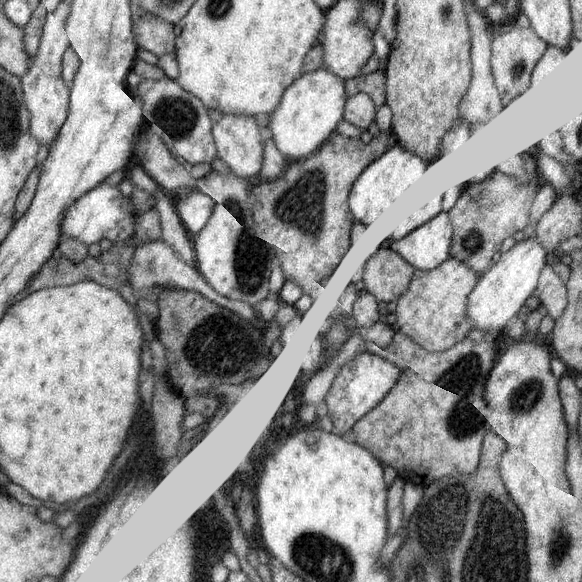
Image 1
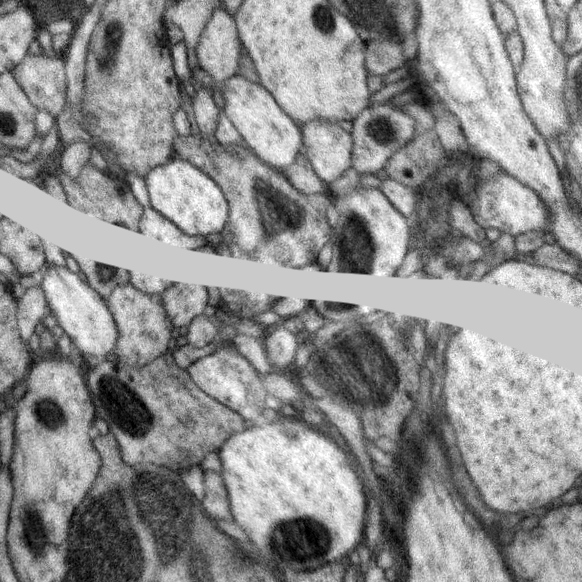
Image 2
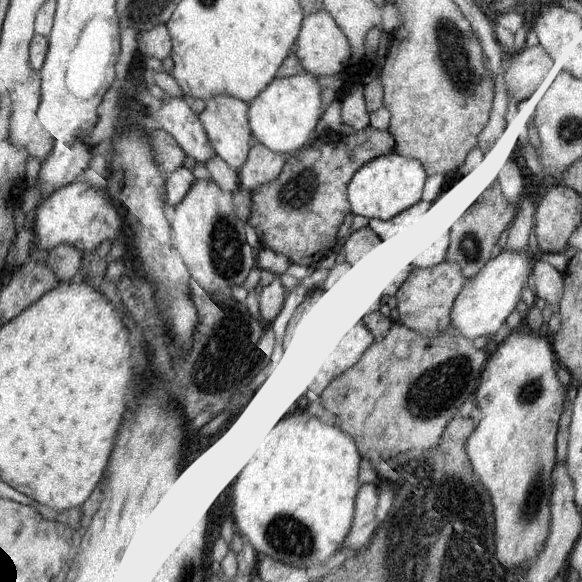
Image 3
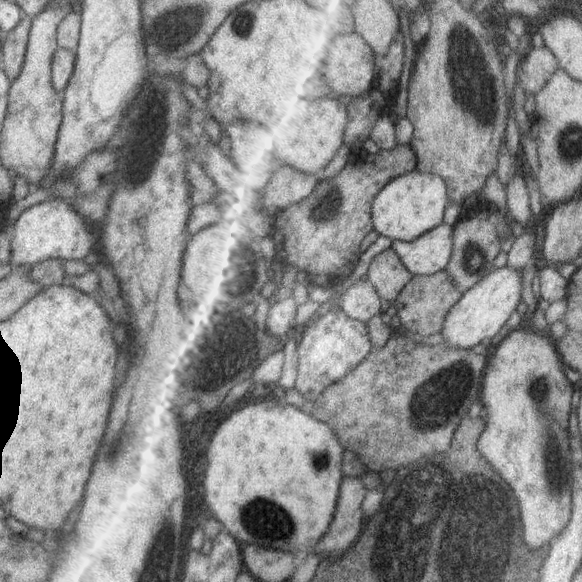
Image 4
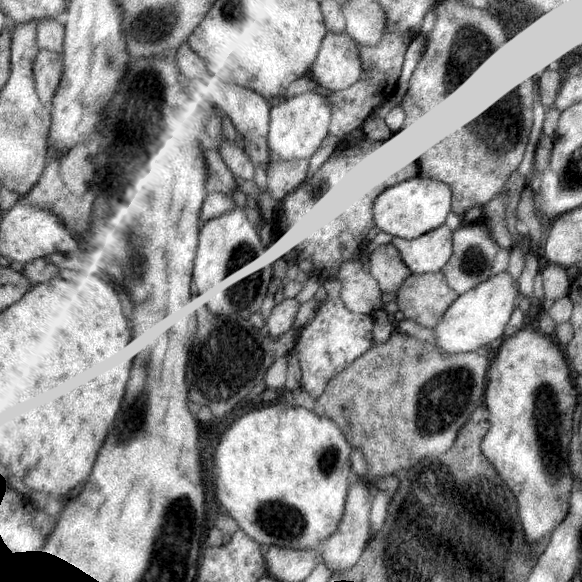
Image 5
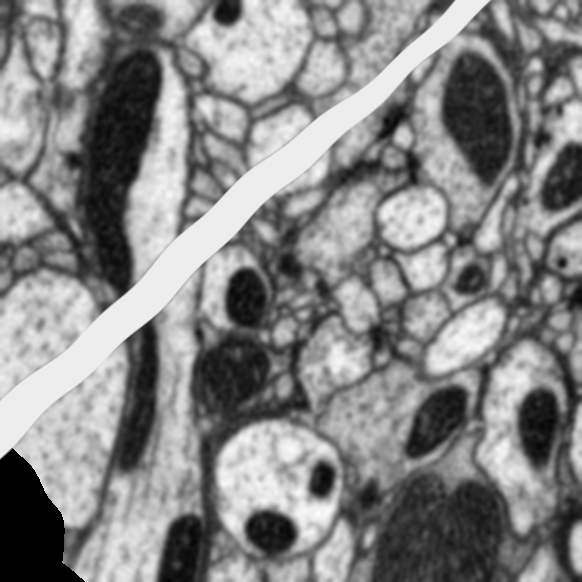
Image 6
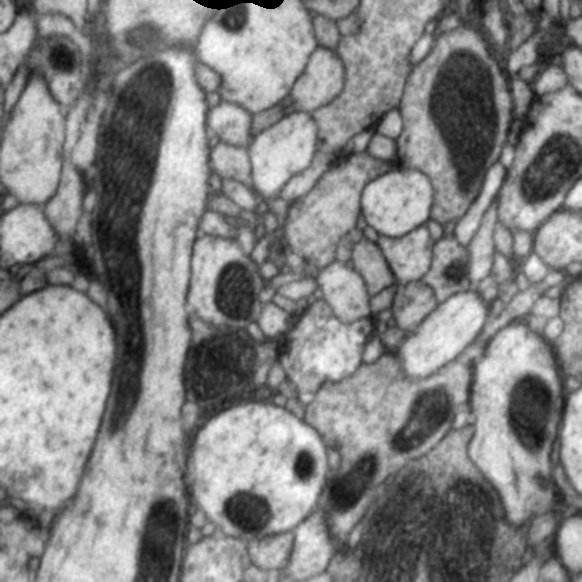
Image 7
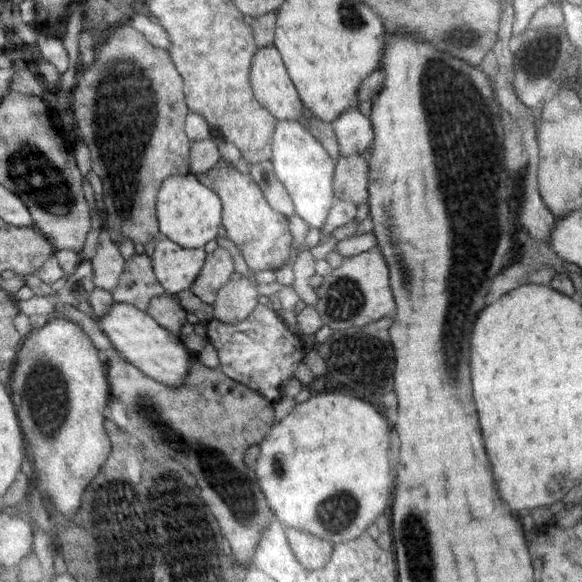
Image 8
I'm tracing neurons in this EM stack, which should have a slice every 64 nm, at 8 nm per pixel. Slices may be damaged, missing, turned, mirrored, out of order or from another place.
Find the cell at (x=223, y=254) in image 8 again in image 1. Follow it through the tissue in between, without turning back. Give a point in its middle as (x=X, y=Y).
(x=386, y=275)

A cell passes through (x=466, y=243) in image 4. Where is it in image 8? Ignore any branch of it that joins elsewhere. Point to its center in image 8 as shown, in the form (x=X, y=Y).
(x=137, y=287)

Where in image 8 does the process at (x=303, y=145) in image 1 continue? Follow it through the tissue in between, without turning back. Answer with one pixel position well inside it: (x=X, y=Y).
(x=308, y=174)

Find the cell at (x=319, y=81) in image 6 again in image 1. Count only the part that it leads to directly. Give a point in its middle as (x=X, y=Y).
(x=347, y=44)

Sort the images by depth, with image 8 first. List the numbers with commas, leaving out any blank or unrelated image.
8, 7, 6, 5, 4, 3, 2, 1

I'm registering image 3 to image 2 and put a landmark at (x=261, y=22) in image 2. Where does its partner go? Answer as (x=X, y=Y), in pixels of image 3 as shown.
(x=279, y=11)

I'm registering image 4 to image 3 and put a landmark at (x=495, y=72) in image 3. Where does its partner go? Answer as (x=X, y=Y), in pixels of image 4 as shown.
(x=505, y=74)

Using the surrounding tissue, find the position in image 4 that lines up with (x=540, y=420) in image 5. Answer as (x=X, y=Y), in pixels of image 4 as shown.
(x=536, y=416)

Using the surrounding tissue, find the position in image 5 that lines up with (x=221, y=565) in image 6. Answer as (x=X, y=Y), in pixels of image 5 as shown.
(x=221, y=548)

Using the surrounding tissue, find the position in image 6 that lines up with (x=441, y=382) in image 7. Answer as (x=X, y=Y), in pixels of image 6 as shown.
(x=448, y=390)

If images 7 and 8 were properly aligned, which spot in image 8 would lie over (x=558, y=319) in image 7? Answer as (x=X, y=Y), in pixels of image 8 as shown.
(x=18, y=317)

